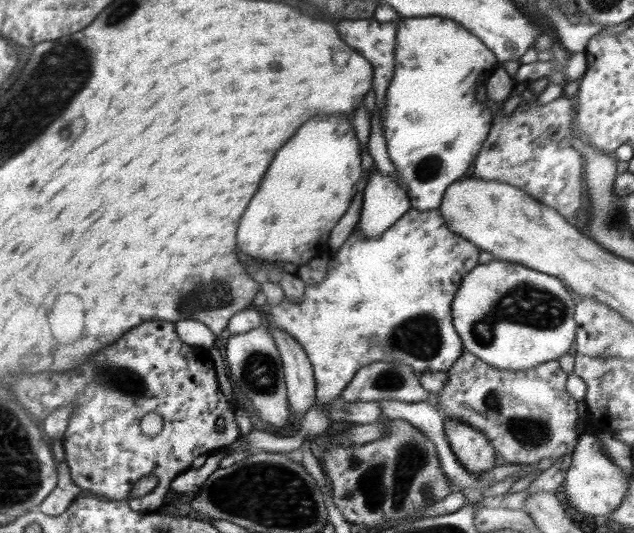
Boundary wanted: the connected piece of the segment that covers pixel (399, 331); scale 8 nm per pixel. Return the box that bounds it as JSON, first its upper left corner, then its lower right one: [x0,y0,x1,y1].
[261,208,480,440]

